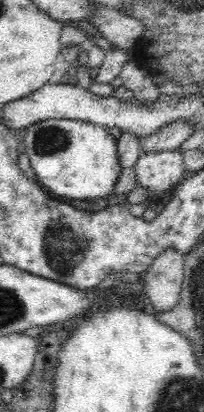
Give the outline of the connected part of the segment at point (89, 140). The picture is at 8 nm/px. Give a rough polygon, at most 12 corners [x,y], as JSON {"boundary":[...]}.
{"boundary":[[44,119],[22,141],[37,183],[100,199],[121,173],[105,127]]}

